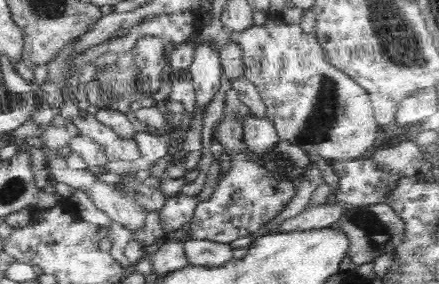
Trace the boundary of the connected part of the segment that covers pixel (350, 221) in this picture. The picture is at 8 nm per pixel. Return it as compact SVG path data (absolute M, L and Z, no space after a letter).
M388 204L345 205L339 218L330 226L345 234L348 240L346 258L357 267L374 261L381 254L389 254L404 239L404 224Z

